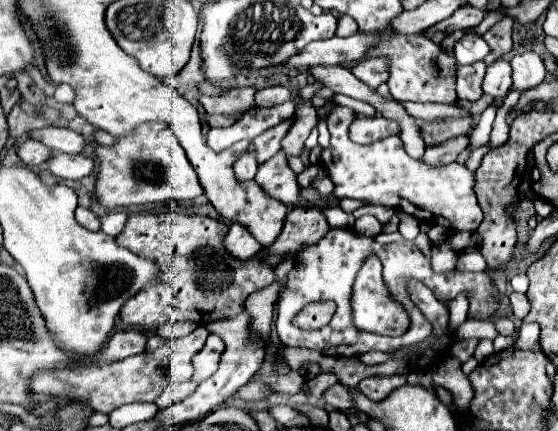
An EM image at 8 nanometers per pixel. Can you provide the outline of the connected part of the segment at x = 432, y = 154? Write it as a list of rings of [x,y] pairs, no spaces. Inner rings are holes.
[[[469,136],[453,138],[453,142],[443,142],[441,146],[427,146],[425,154],[421,156],[421,162],[429,166],[445,166],[455,162],[459,152],[463,152],[469,144]]]

